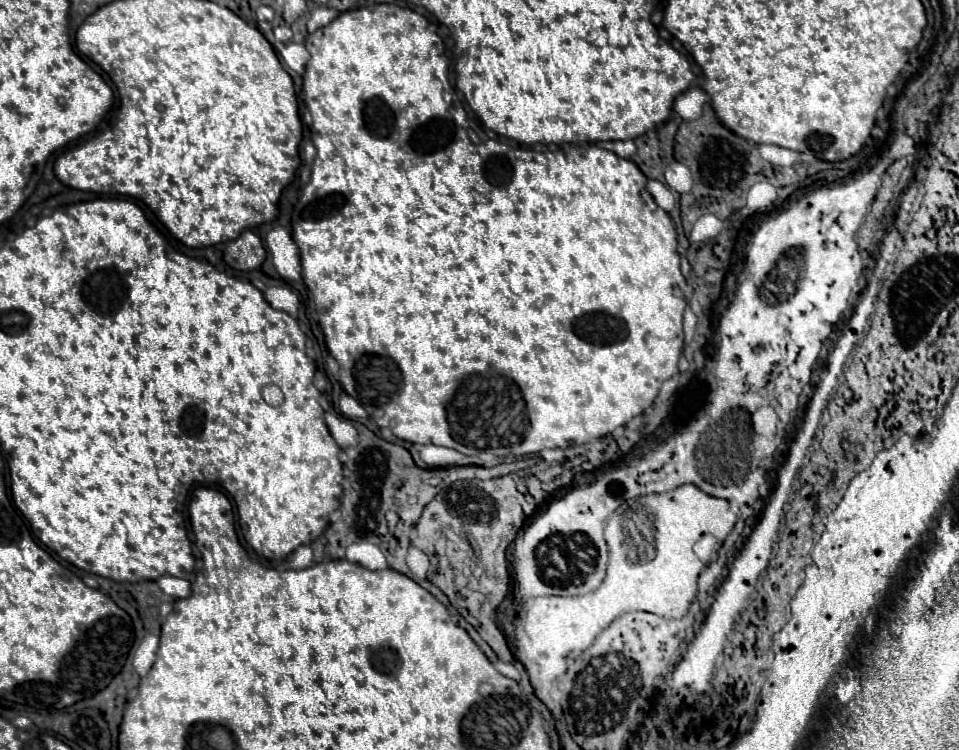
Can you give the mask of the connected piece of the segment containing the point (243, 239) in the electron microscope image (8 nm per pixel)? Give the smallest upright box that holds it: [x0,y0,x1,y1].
[224,230,266,272]

